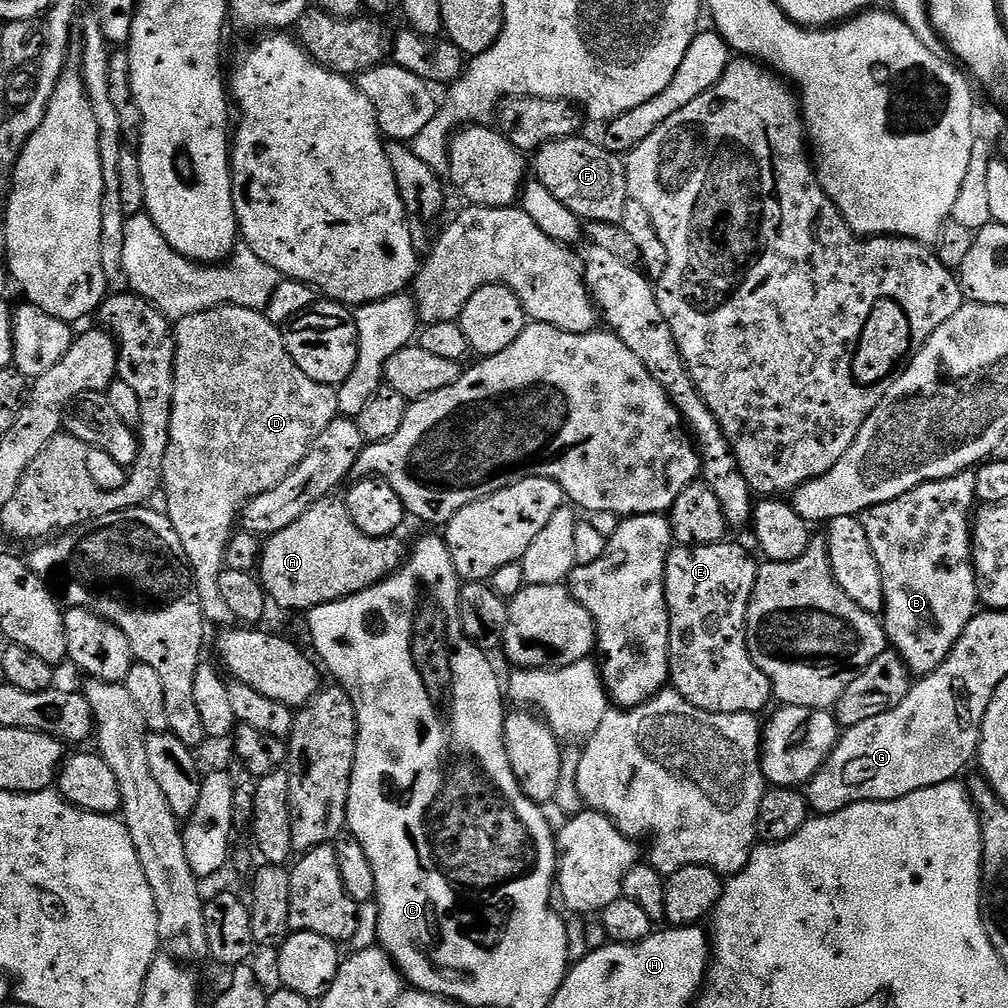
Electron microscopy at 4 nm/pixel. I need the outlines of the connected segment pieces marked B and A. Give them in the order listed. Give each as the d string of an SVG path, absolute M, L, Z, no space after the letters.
M969 470L950 478L920 484L914 490L906 490L890 502L882 502L860 516L882 574L884 611L882 623L888 635L888 643L906 662L917 677L928 676L954 650L962 630L978 612L976 595L976 571L972 561L972 526L974 509L977 507L976 473Z
M325 498L314 502L298 522L286 526L286 530L278 530L278 534L264 540L264 552L260 556L258 579L269 601L280 608L293 608L303 613L305 610L317 608L319 604L329 604L335 600L344 600L347 596L358 594L367 588L373 588L392 573L400 569L406 559L406 544L400 541L399 535L370 538L350 522L348 507L340 498Z

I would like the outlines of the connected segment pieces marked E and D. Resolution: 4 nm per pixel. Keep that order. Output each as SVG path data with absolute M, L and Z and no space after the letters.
M731 542L711 544L710 546L698 546L697 548L676 546L673 547L672 551L668 554L666 574L664 575L664 589L666 590L668 617L670 618L670 646L668 647L668 675L670 677L670 684L675 692L682 694L682 698L686 698L686 702L690 702L694 706L698 706L707 712L725 712L726 714L751 712L753 714L760 714L763 713L762 710L768 703L773 703L774 697L770 682L766 678L766 674L762 674L762 670L758 670L758 666L754 666L754 662L748 653L748 631L746 630L746 622L748 621L750 598L752 597L754 582L756 581L757 567L757 561L752 561L751 554L748 553L742 545L731 544Z
M223 304L175 321L174 329L176 357L173 370L173 414L170 417L170 442L166 447L162 497L164 496L165 502L168 503L168 508L166 507L168 520L174 526L174 530L178 530L178 538L182 538L182 550L186 550L186 558L194 569L196 589L205 621L209 625L232 626L237 623L237 619L234 614L230 614L230 606L226 606L226 602L222 599L218 583L228 540L232 537L233 532L237 531L238 521L241 519L244 507L258 494L278 486L278 482L282 482L282 478L286 478L286 474L290 474L290 470L294 470L294 466L298 466L298 462L302 462L302 458L306 458L314 438L318 438L318 434L322 434L322 430L326 430L326 426L330 426L330 422L334 422L340 415L338 394L333 385L314 382L314 378L306 378L306 374L302 374L302 370L298 370L298 366L294 366L294 358L290 358L290 354L286 350L283 331L277 325L270 323L265 318L263 311Z

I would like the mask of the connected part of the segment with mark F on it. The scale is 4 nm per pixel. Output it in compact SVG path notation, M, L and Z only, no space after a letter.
M577 134L565 140L551 140L537 148L534 179L542 182L542 186L546 186L546 190L566 206L566 210L574 210L581 221L619 224L630 199L625 161L617 153L609 152L603 143L596 141L595 144L582 137Z

